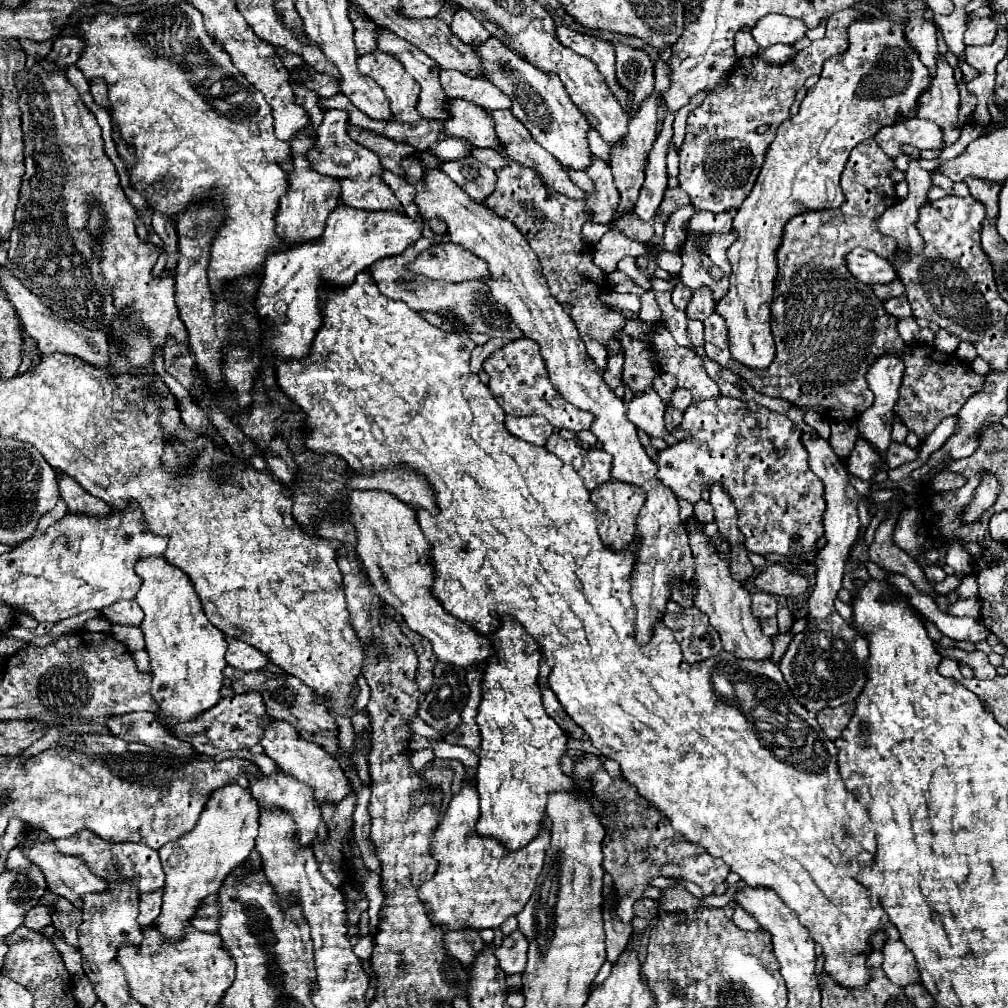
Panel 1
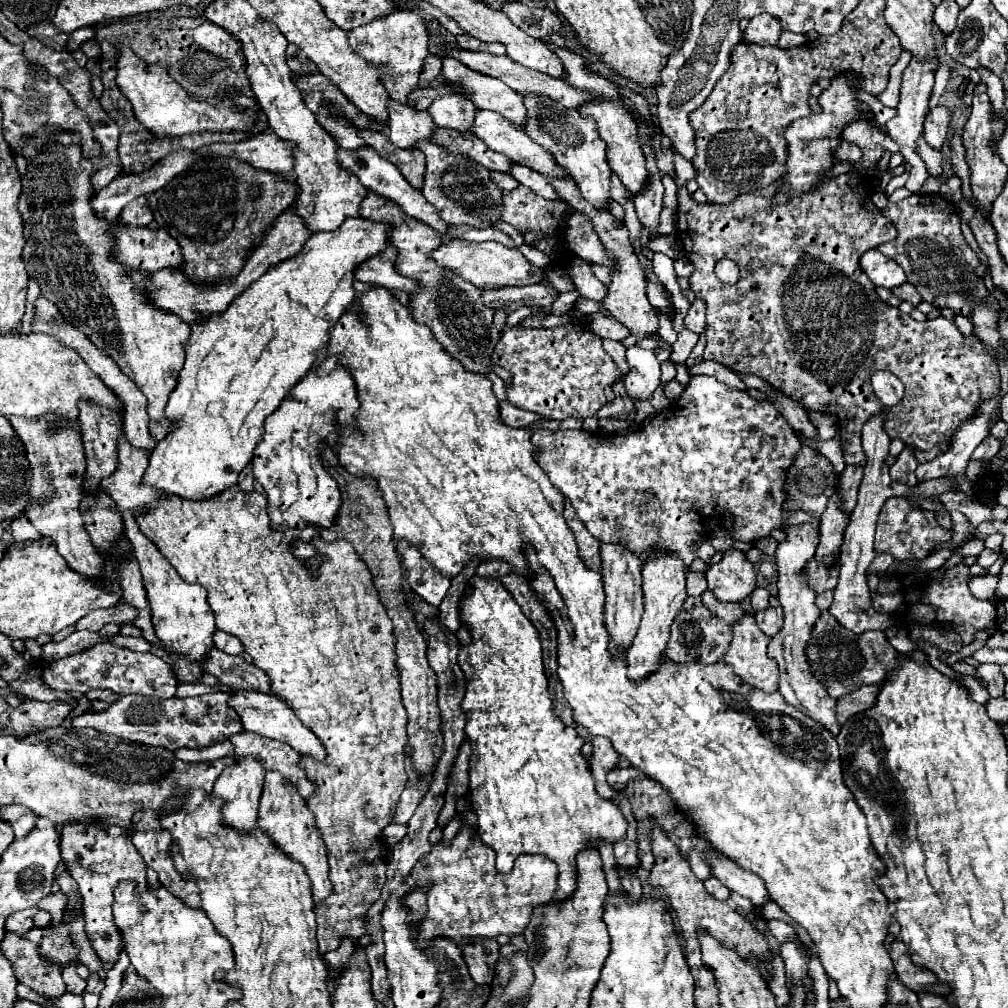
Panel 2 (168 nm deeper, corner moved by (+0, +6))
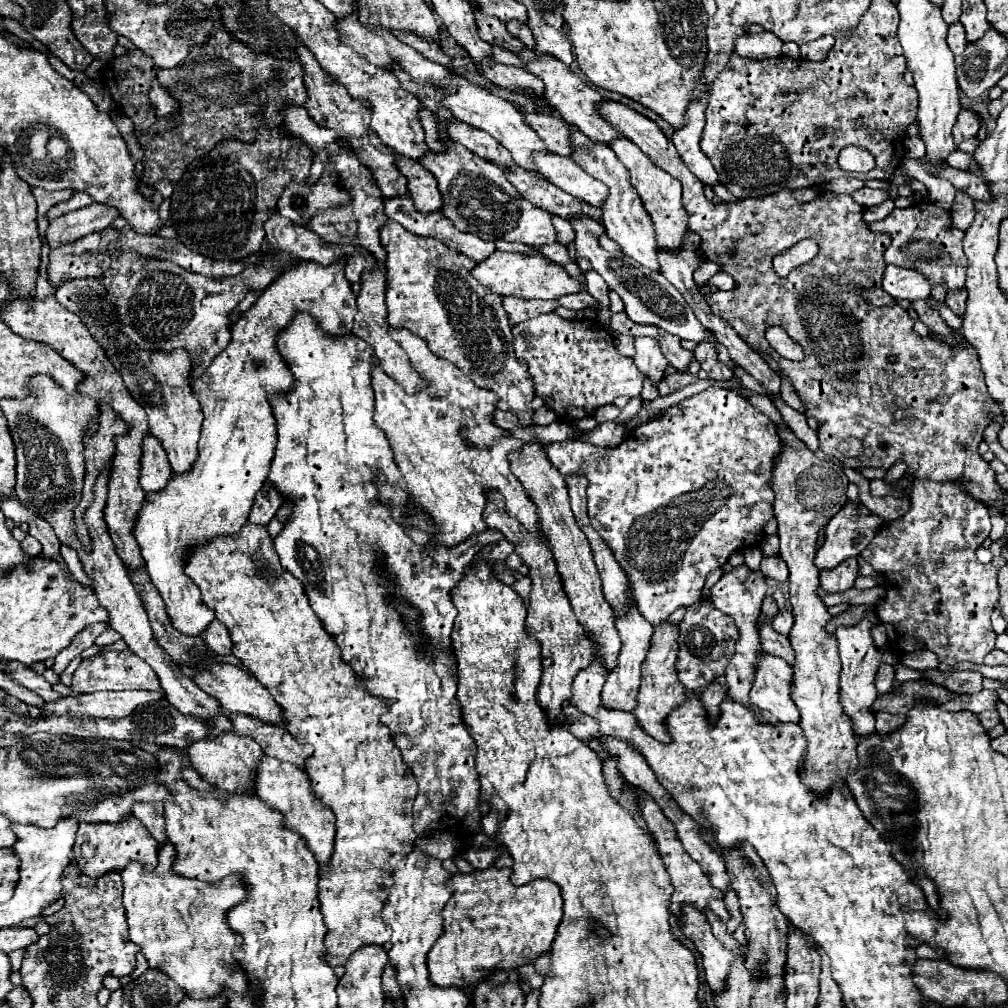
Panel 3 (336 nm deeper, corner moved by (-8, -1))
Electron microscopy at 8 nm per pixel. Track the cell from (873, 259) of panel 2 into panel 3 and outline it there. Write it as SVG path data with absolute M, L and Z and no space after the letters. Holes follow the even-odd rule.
M888 266L884 280L882 280L882 288L896 300L904 298L904 300L924 300L930 296L930 282L924 274L920 274L918 270L906 270L906 268L898 268L898 266Z

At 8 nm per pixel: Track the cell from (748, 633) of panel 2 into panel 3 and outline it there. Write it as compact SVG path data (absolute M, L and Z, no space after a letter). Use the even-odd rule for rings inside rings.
M760 654L760 668L750 692L750 702L762 710L776 714L780 722L800 722L800 712L790 698L792 668L776 656Z

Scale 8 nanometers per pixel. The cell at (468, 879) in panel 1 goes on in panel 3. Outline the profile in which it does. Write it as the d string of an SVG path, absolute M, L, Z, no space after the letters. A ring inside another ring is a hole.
M494 866L484 872L476 870L474 874L454 874L448 884L452 884L454 894L442 912L444 936L440 936L428 954L428 972L432 984L442 988L476 986L498 970L512 970L514 966L534 962L538 956L550 952L550 946L556 938L556 928L562 920L562 896L556 884L548 884L548 880L532 880L532 884L526 884L524 888L514 888L510 882L510 870L500 870Z

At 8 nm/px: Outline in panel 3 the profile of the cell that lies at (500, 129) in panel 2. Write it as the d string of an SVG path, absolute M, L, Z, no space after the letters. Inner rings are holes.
M548 154L548 156L536 156L536 166L540 168L540 174L556 188L572 194L574 198L584 200L590 206L602 208L608 196L608 186L586 174L572 160Z

